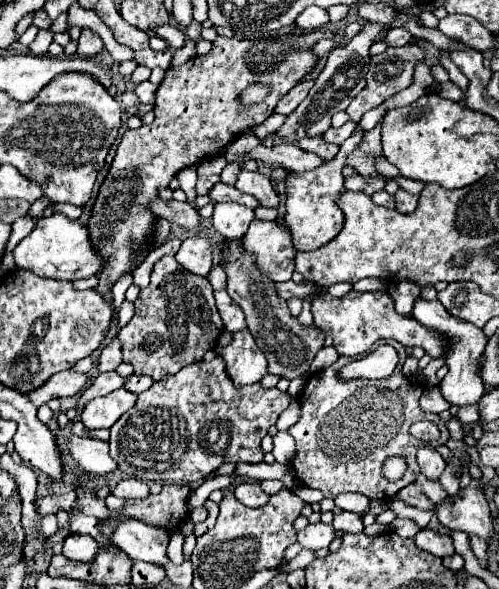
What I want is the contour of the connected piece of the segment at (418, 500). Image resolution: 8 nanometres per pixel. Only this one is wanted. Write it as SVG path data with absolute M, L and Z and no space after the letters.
M416 482L408 484L406 488L402 488L402 490L396 494L396 498L402 500L404 504L408 504L408 506L414 506L414 508L420 508L420 510L432 510L432 508L434 508L434 504L422 494L420 484L416 484Z

